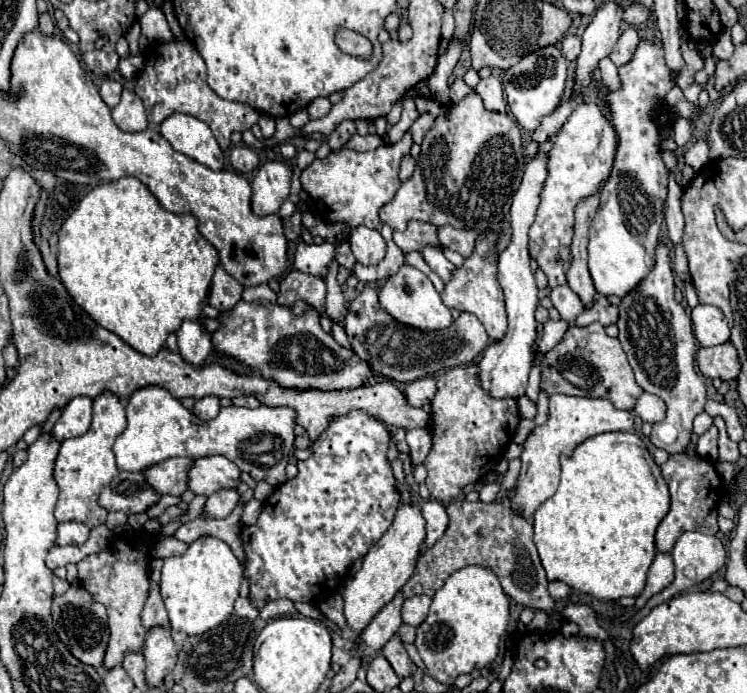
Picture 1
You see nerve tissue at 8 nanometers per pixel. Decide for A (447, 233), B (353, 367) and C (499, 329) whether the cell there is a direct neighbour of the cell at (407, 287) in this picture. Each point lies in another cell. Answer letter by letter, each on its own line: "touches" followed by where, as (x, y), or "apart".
A: apart
B: apart
C: touches (443, 303)

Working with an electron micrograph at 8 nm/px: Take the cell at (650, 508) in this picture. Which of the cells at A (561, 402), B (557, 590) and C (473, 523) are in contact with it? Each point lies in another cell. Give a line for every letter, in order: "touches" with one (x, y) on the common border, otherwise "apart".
A: touches (570, 454)
B: touches (563, 582)
C: touches (537, 551)

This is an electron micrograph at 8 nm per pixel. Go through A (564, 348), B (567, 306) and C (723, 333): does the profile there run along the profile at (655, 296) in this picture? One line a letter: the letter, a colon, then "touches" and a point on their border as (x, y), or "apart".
A: touches (629, 365)
B: apart
C: touches (693, 331)

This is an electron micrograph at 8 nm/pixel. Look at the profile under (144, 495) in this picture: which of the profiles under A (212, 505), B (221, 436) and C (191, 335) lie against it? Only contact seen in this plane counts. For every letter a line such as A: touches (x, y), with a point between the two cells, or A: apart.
A: apart
B: touches (130, 470)
C: apart

